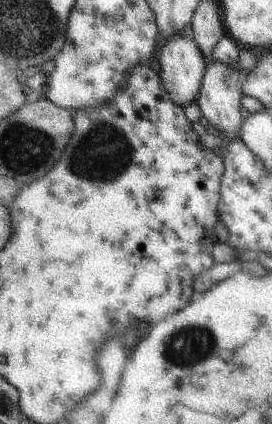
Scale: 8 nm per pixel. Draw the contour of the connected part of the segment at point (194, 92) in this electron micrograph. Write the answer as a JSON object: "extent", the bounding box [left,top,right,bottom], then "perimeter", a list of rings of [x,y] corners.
{"extent":[159,34,206,107],"perimeter":[[[178,34],[168,40],[159,57],[162,80],[174,100],[184,107],[199,100],[206,64],[202,46],[196,38]]]}

